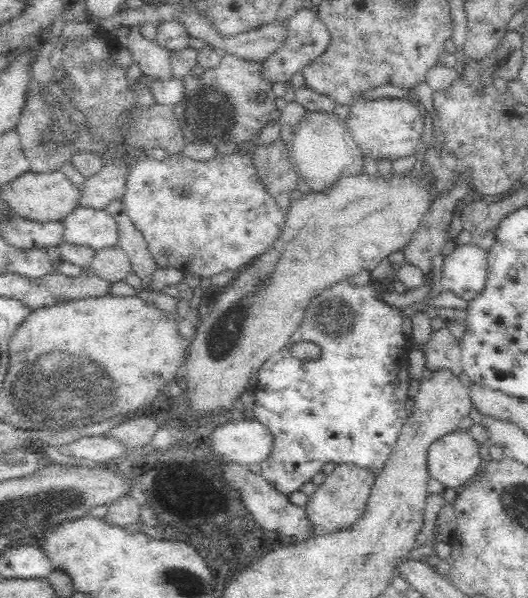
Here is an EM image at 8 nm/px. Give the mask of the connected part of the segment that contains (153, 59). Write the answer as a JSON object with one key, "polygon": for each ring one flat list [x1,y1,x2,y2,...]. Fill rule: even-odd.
{"polygon":[[137,26,121,27,115,35,118,42,117,48,127,49,132,54,133,62,139,65,144,75,165,79,172,77,170,51,156,42,147,41,139,31]]}

